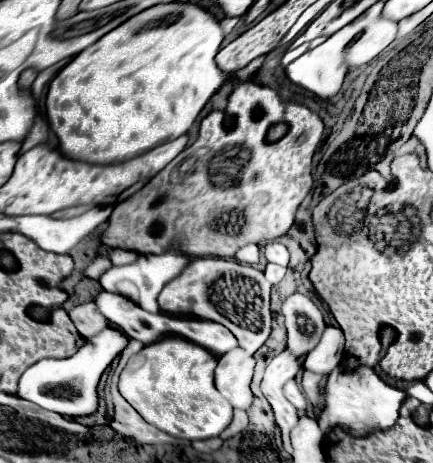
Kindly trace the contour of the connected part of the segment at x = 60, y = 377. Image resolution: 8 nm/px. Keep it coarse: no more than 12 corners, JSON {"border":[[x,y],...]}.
{"border":[[109,326],[70,358],[40,360],[18,398],[62,416],[98,408],[102,372],[128,338]]}

